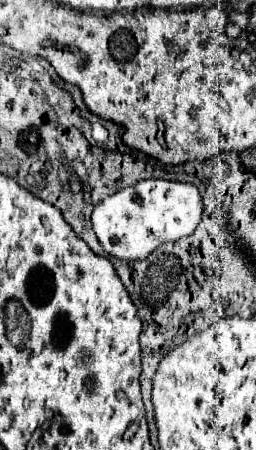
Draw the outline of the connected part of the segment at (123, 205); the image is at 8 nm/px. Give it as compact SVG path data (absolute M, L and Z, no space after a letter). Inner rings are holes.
M151 178L99 202L91 214L91 220L107 254L121 260L143 260L159 244L191 236L201 222L201 216L203 200L195 184Z

